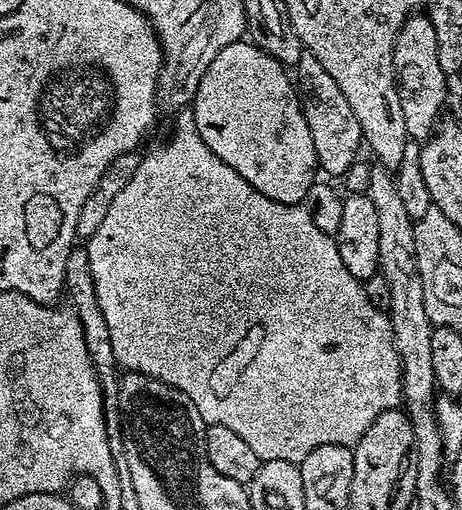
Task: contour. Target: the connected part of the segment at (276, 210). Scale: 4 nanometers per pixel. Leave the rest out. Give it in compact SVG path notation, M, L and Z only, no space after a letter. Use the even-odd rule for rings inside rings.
M182 110L179 112L182 113L178 116L178 129L175 130L174 137L171 138L168 144L162 144L159 148L152 149L147 156L143 155L139 159L136 170L130 181L124 186L124 190L120 190L120 194L116 194L116 198L112 198L112 206L108 206L108 214L105 216L104 222L100 222L96 234L92 234L84 244L88 252L88 266L91 267L92 278L95 280L96 298L99 300L100 310L103 312L104 319L108 324L112 350L117 363L125 371L139 372L145 376L163 380L168 386L188 394L188 398L192 398L192 402L196 402L196 410L200 410L200 414L207 425L228 426L228 430L240 434L240 438L244 438L244 442L248 442L248 446L252 446L252 450L256 450L259 461L283 460L297 466L301 464L304 458L308 458L308 454L312 450L316 450L316 446L324 446L325 444L353 446L357 444L359 438L364 434L364 430L368 430L368 426L372 426L372 422L376 420L378 415L384 410L398 408L402 404L402 363L394 345L394 335L392 334L389 315L383 309L372 306L372 302L368 302L368 294L364 294L363 281L356 279L356 277L344 270L344 262L340 258L337 239L334 236L324 234L316 227L316 222L312 222L312 214L308 214L305 206L302 204L274 202L272 198L260 194L260 190L256 190L244 178L240 178L240 174L236 174L236 170L232 170L232 166L225 164L203 140L198 139L197 135L192 131L194 126L193 111ZM266 208L270 208L272 215L282 217L279 220L269 220L266 217Z

